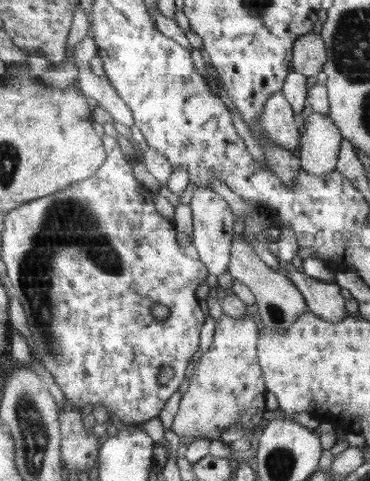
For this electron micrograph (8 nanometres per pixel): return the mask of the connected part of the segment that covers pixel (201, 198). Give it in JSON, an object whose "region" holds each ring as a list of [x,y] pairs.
{"region":[[[194,185],[194,195],[190,205],[194,212],[194,234],[191,244],[198,248],[199,258],[203,266],[213,276],[219,276],[227,270],[229,262],[230,244],[232,241],[233,215],[227,204],[219,194],[211,191],[210,188]]]}

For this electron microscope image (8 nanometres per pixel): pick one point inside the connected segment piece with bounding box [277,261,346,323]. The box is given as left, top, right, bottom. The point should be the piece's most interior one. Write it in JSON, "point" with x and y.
{"point":[323,299]}

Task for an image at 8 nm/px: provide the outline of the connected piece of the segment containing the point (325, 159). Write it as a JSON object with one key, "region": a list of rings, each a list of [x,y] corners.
{"region":[[[312,112],[305,119],[303,137],[299,139],[295,156],[300,158],[300,168],[309,174],[322,177],[334,170],[342,136],[326,114]]]}

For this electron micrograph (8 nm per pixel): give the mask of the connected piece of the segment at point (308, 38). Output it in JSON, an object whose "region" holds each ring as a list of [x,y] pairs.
{"region":[[[317,33],[298,36],[291,45],[291,70],[304,77],[316,76],[322,71],[325,63],[325,48]]]}

